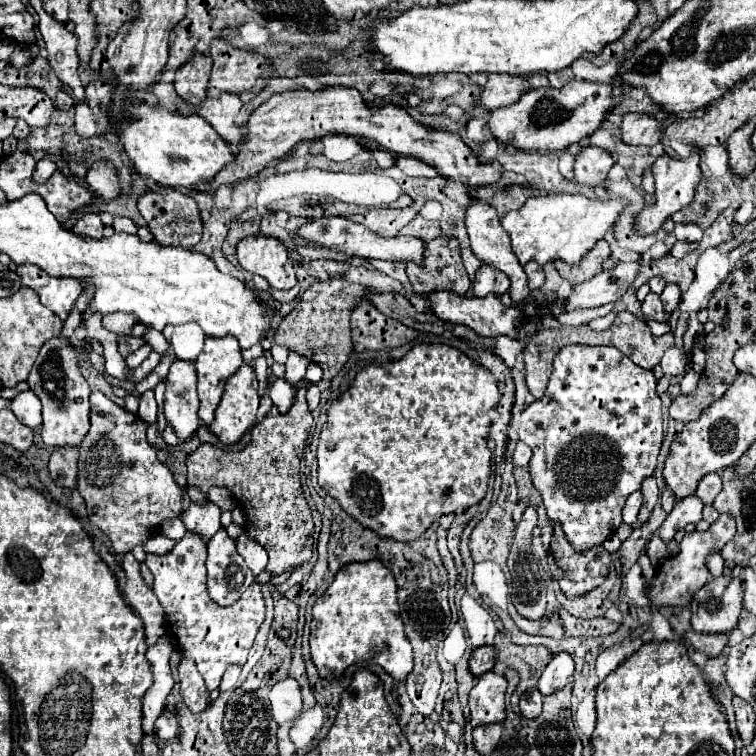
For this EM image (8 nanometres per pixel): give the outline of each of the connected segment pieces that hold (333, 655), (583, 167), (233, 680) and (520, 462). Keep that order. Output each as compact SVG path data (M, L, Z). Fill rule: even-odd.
M380 560L342 566L326 592L316 600L312 614L310 652L320 676L322 668L328 668L332 672L328 680L332 680L356 660L372 660L396 680L404 680L412 670L412 646L404 634L396 580Z
M584 146L574 162L574 180L584 186L604 184L608 170L612 168L612 154L598 146Z
M230 666L228 670L226 670L226 674L224 674L224 678L222 678L222 684L220 684L220 692L224 692L224 690L230 690L230 688L234 688L236 684L238 684L238 676L240 676L240 666Z
M518 442L516 448L514 448L514 454L512 454L512 464L520 466L520 468L526 468L528 462L530 462L530 458L532 458L530 446L526 446L524 442Z

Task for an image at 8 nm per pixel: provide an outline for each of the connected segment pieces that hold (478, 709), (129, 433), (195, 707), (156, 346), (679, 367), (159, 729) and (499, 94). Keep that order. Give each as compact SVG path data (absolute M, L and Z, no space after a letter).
M486 672L478 678L476 686L470 690L470 712L472 712L472 726L494 724L502 722L504 712L504 692L506 692L506 678L496 672Z
M102 392L90 396L90 432L80 446L78 492L82 494L88 518L110 540L116 554L132 552L158 532L164 520L174 520L182 510L182 492L172 472L158 462L156 450L146 442L146 424L116 406Z
M184 654L180 656L180 664L178 664L178 677L180 683L180 696L186 702L186 706L192 712L202 712L208 706L208 690L204 686L202 676L198 674L194 662L190 658L186 658Z
M150 328L146 334L144 334L144 340L152 346L152 350L156 350L160 356L166 356L168 350L170 350L170 342L164 338L162 332Z
M670 346L670 348L664 352L660 366L662 366L662 370L664 370L664 376L678 376L678 374L684 372L686 362L688 362L688 360L686 360L686 352L680 350L680 348L676 348L676 346Z
M164 710L158 716L158 720L154 722L154 734L162 742L168 742L168 740L176 738L176 734L178 734L178 716L176 716L174 710Z
M490 74L488 76L488 84L482 90L482 98L478 102L478 106L486 108L486 110L496 110L502 106L510 106L514 102L518 102L518 98L522 96L524 88L524 80L528 76L510 76L510 74Z

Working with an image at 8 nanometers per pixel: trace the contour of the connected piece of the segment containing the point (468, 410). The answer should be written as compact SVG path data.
M418 344L400 360L391 361L385 366L370 364L356 374L354 382L346 388L346 392L340 394L338 400L332 402L332 406L328 410L326 426L322 426L320 440L318 440L318 484L330 496L334 496L340 502L340 506L350 516L354 516L362 526L374 530L376 534L380 534L384 538L394 538L394 540L402 540L402 542L416 540L440 516L450 514L450 512L468 510L470 506L476 506L486 496L488 476L490 476L490 450L486 446L488 426L490 426L488 412L498 402L500 402L500 392L498 392L492 372L486 366L468 358L462 350L446 346L446 344Z

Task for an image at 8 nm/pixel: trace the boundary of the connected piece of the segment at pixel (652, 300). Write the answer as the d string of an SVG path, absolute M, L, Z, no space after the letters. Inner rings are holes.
M652 292L642 302L642 314L644 314L644 320L658 320L658 322L668 320L668 316L666 316L666 312L662 308L660 296L658 294L652 294Z

